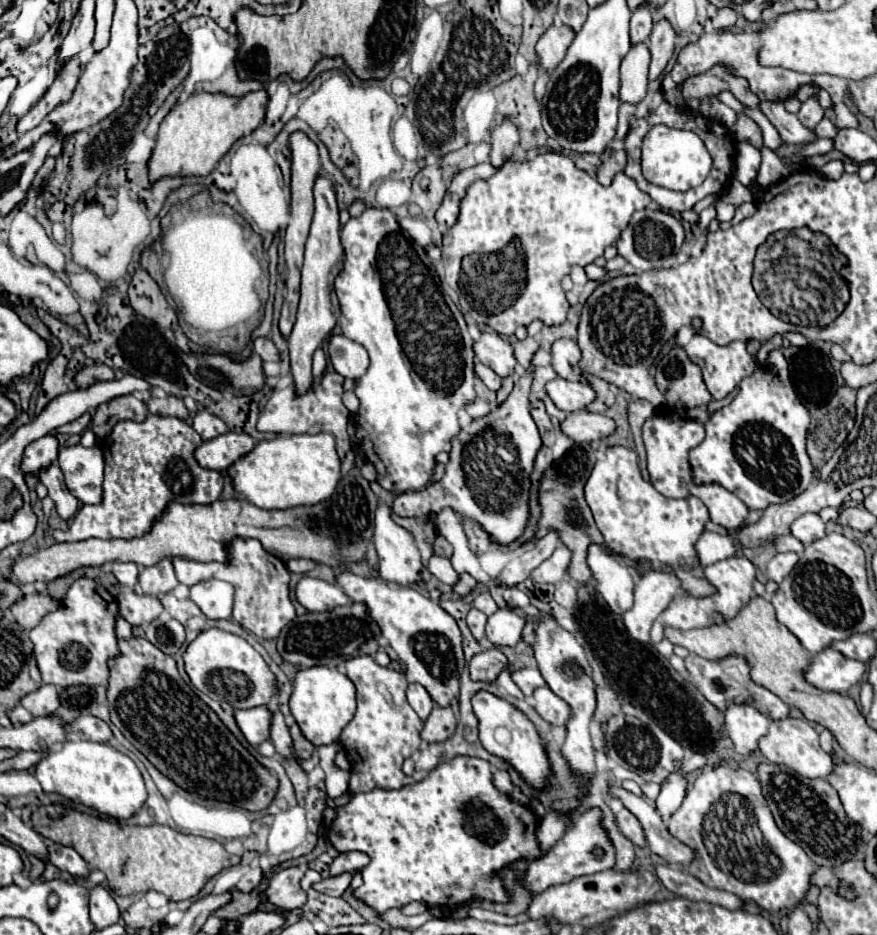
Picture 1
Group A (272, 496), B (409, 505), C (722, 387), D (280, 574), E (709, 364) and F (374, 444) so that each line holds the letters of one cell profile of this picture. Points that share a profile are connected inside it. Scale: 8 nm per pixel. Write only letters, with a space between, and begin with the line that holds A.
A
B
C E
D
F

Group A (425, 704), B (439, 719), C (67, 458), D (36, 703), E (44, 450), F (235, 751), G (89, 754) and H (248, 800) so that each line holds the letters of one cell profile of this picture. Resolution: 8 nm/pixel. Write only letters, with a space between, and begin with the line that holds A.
A
B
C
D
E
F H
G

